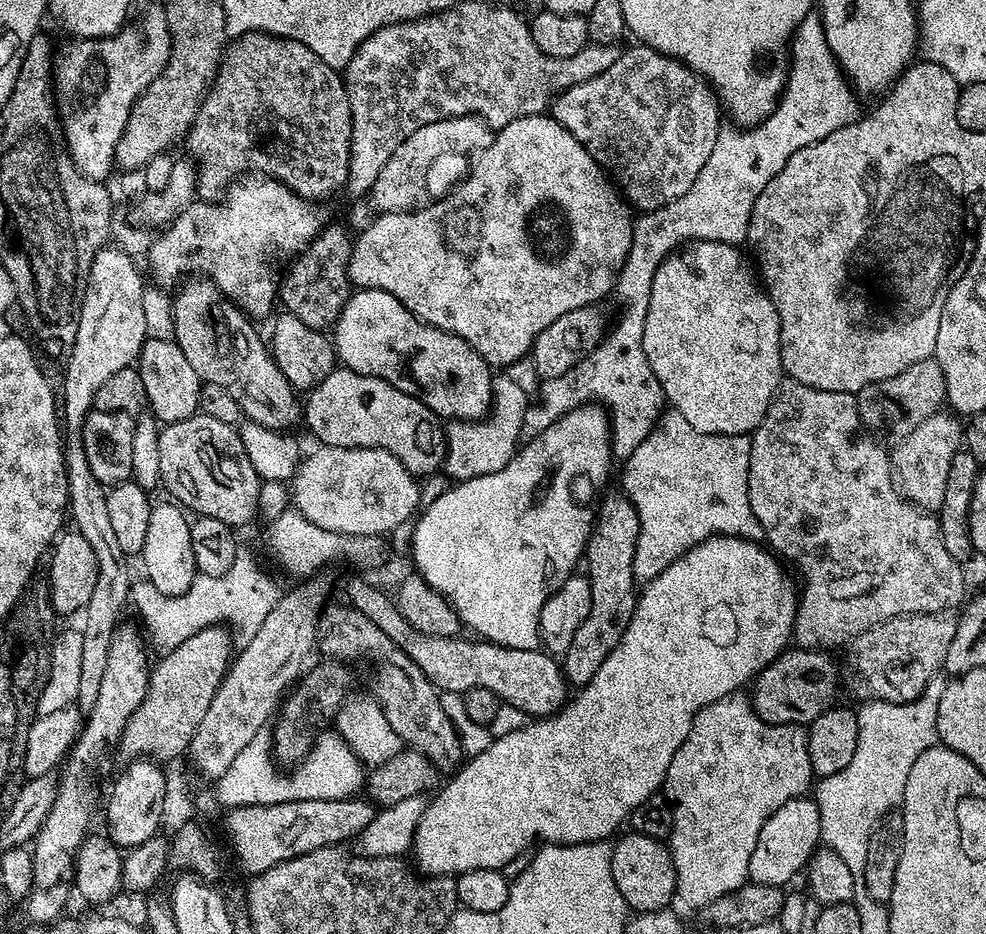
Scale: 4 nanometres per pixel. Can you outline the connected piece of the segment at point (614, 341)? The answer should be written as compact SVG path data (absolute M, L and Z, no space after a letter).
M810 14L802 21L794 33L790 52L792 57L784 95L764 123L741 131L744 132L741 136L725 131L716 139L710 158L706 158L706 166L698 170L698 178L694 178L690 190L674 198L674 202L641 215L637 224L635 221L630 232L628 257L616 278L614 289L615 295L628 300L628 313L617 322L616 329L614 324L605 335L604 343L595 354L589 354L566 375L541 381L538 398L535 397L525 410L521 443L528 443L544 433L558 418L575 407L574 398L580 389L580 396L584 399L581 401L599 402L606 406L609 413L616 408L610 414L610 431L613 452L620 448L620 432L632 432L632 412L624 412L624 416L620 416L620 404L624 404L624 400L640 400L640 392L644 392L640 384L649 385L654 381L652 367L644 353L644 319L648 316L648 298L644 294L639 296L636 291L639 288L651 289L654 283L652 271L663 262L664 255L671 248L687 240L743 245L758 194L762 194L770 178L774 178L778 170L790 162L790 154L798 154L802 146L810 146L857 120L856 100L840 73L841 65L828 44L824 21L819 15Z

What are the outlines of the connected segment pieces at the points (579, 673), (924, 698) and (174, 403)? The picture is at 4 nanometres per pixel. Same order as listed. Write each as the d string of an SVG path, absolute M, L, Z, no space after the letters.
M606 496L599 505L598 519L586 549L586 570L592 582L590 614L586 614L586 622L578 626L574 642L570 642L570 646L562 653L564 678L576 690L583 688L590 678L594 678L594 674L598 674L598 666L602 666L614 646L618 646L626 626L630 626L638 599L638 581L632 569L632 555L636 549L640 523L627 496Z
M937 674L930 678L920 697L909 704L895 704L889 700L861 703L856 712L858 750L854 750L850 766L838 770L838 774L823 777L815 785L814 799L816 809L820 811L820 827L833 840L835 851L857 878L863 877L868 865L868 847L874 842L878 825L889 815L888 807L904 795L910 766L918 762L918 754L937 743L938 706L945 687L945 677Z
M152 336L145 340L138 357L138 371L142 378L142 386L146 386L147 405L151 415L161 425L182 422L186 418L197 415L200 407L200 385L202 378L186 360L175 339L163 336Z

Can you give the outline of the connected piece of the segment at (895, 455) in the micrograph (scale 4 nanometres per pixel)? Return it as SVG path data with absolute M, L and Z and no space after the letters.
M944 410L933 413L920 426L906 433L896 449L891 449L892 482L907 503L929 513L939 513L942 494L946 494L946 474L950 474L950 458L962 444L962 424L955 415L947 416Z

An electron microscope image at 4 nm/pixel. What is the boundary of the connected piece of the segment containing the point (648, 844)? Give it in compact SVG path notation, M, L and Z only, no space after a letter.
M629 831L616 845L611 845L614 886L618 886L627 907L639 912L663 908L676 891L676 871L671 851L661 841Z

